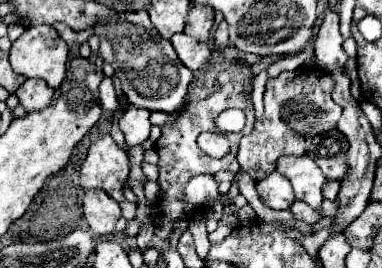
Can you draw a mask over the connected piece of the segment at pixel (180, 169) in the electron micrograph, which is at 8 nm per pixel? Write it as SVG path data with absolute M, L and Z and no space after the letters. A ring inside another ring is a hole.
M217 52L211 56L211 62L201 68L201 72L195 74L195 84L193 84L193 96L191 100L187 100L187 106L179 112L181 118L175 122L175 124L169 124L169 126L163 126L163 134L159 138L159 142L155 144L155 150L159 154L159 186L161 186L161 192L159 192L159 210L161 214L169 216L171 220L175 220L177 216L185 216L185 218L193 218L195 210L197 208L191 208L187 206L181 198L183 198L183 186L187 184L189 178L197 176L197 174L215 174L219 170L229 170L233 174L237 174L241 168L235 160L235 152L237 152L237 146L239 138L231 136L231 152L223 158L211 158L209 154L205 154L199 146L197 146L197 136L201 132L215 132L215 118L219 116L219 112L227 110L227 108L241 108L247 116L247 128L245 128L245 134L249 130L249 126L255 122L255 116L253 116L253 104L245 100L245 92L249 92L251 88L251 70L249 66L243 62L243 60L235 60L235 62L229 62L229 60L223 60Z

